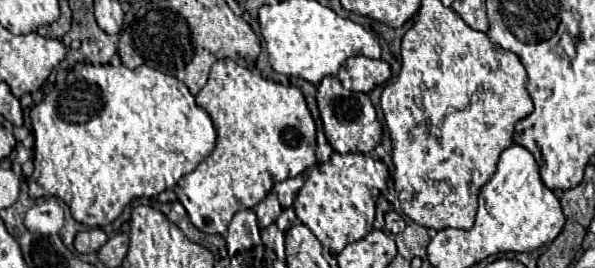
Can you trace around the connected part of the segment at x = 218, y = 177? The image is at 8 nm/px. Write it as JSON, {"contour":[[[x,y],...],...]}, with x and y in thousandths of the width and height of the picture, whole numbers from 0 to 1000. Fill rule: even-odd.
{"contour":[[[376,216],[356,239],[346,321],[329,351],[329,388],[353,425],[363,470],[363,493],[366,493],[363,552],[346,597],[339,597],[329,619],[329,634],[303,664],[303,679],[291,709],[297,746],[306,754],[323,836],[333,858],[380,881],[383,836],[397,791],[427,776],[457,709],[461,679],[474,679],[487,657],[508,649],[531,604],[531,582],[528,582],[531,463],[504,328],[477,321],[477,313],[447,299],[440,284],[430,284],[417,254],[397,239],[387,216]]]}

